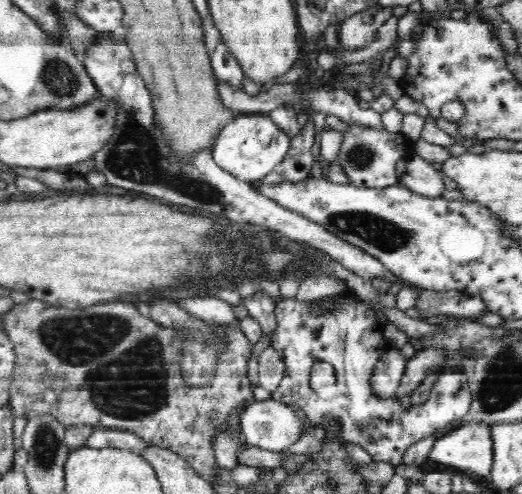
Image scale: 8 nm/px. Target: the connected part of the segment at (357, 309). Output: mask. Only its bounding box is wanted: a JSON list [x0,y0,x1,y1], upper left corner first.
[269,290,472,467]

